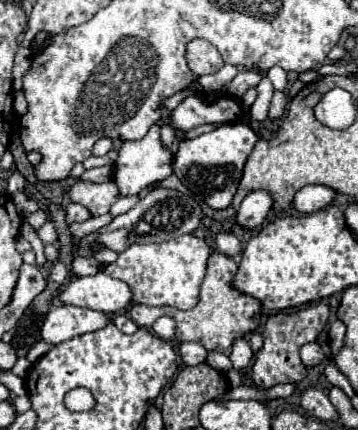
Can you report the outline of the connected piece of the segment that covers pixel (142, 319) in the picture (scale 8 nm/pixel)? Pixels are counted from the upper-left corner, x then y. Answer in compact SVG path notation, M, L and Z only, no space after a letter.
M212 252L208 258L208 272L200 288L200 302L192 310L174 310L170 306L150 308L146 304L134 304L130 310L130 318L144 328L150 328L156 318L170 316L176 320L176 340L178 342L200 342L208 350L222 352L230 356L232 344L238 338L244 338L246 334L254 334L260 322L260 302L254 298L246 298L230 288L230 278L236 274L236 262L230 256L224 256L220 252Z

